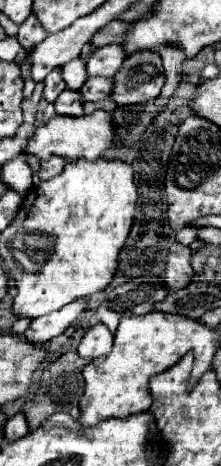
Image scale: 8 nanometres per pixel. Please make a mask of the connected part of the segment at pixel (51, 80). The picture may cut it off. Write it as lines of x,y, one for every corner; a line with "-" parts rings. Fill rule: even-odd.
58,68
58,70
54,70
54,72
44,80
44,98
46,98
48,102
54,102
64,88
66,88
66,86
64,86
64,80
62,80
60,68

